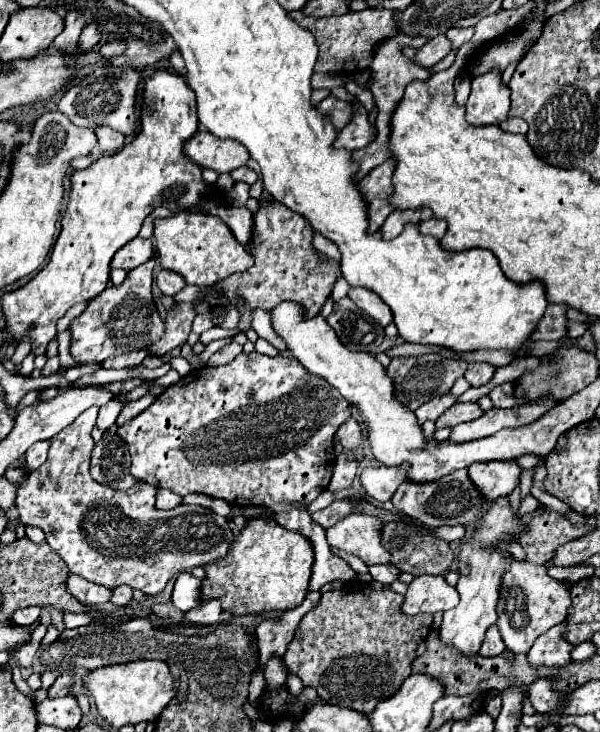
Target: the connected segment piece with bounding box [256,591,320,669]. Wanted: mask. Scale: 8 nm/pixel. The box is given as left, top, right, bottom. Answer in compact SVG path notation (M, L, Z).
M310 591L304 599L302 605L290 609L290 611L284 611L282 615L274 617L274 619L266 619L262 621L258 627L256 627L256 633L258 633L258 649L260 649L260 663L262 663L262 669L266 667L266 663L278 655L278 657L284 657L286 653L286 645L292 641L294 637L294 631L300 623L300 619L312 611L320 601L320 593L318 591Z

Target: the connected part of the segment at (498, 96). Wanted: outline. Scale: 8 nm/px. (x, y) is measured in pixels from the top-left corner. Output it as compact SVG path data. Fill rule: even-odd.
M492 69L472 79L472 93L466 103L470 125L500 125L510 109L510 89L502 83L502 73Z

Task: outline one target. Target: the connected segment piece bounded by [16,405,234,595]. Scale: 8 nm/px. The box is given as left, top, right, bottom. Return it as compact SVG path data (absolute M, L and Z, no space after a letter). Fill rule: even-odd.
M90 407L80 417L62 429L54 439L48 451L48 461L30 473L16 497L16 507L20 511L20 523L40 527L46 533L48 545L64 559L70 573L76 573L92 583L114 589L118 585L130 585L132 589L140 589L144 593L160 593L168 579L190 571L198 565L210 565L222 557L226 557L230 543L234 541L232 527L220 515L210 509L196 505L178 505L170 511L160 511L154 507L154 485L138 483L128 491L116 491L112 487L100 485L90 475L90 455L94 449L92 427L96 425L98 407Z

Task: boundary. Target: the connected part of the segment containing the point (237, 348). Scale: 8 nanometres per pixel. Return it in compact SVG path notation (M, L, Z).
M232 341L232 343L224 345L222 349L218 349L218 351L208 359L208 363L206 363L206 365L210 365L210 367L226 365L226 363L234 361L234 357L236 357L238 353L242 353L242 345L238 345L238 343L234 343L234 341Z

